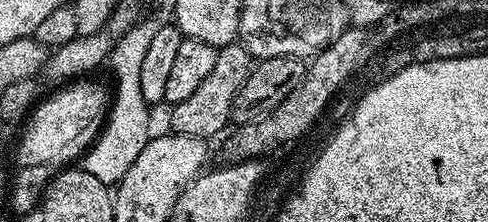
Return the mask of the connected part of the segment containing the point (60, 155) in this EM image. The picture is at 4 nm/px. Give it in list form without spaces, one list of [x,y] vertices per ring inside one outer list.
[[[82,78],[59,87],[47,100],[45,97],[35,107],[21,129],[23,132],[18,140],[18,162],[16,162],[18,168],[45,164],[62,166],[67,163],[66,152],[70,151],[99,119],[99,122],[103,119],[108,106],[105,86],[93,84],[92,81],[90,78]]]

